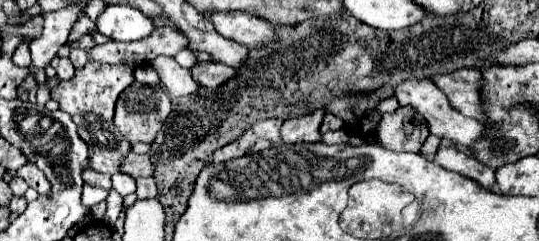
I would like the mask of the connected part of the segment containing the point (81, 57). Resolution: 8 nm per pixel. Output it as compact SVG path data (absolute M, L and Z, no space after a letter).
M73 48L70 51L69 58L75 69L80 69L88 62L88 49Z

